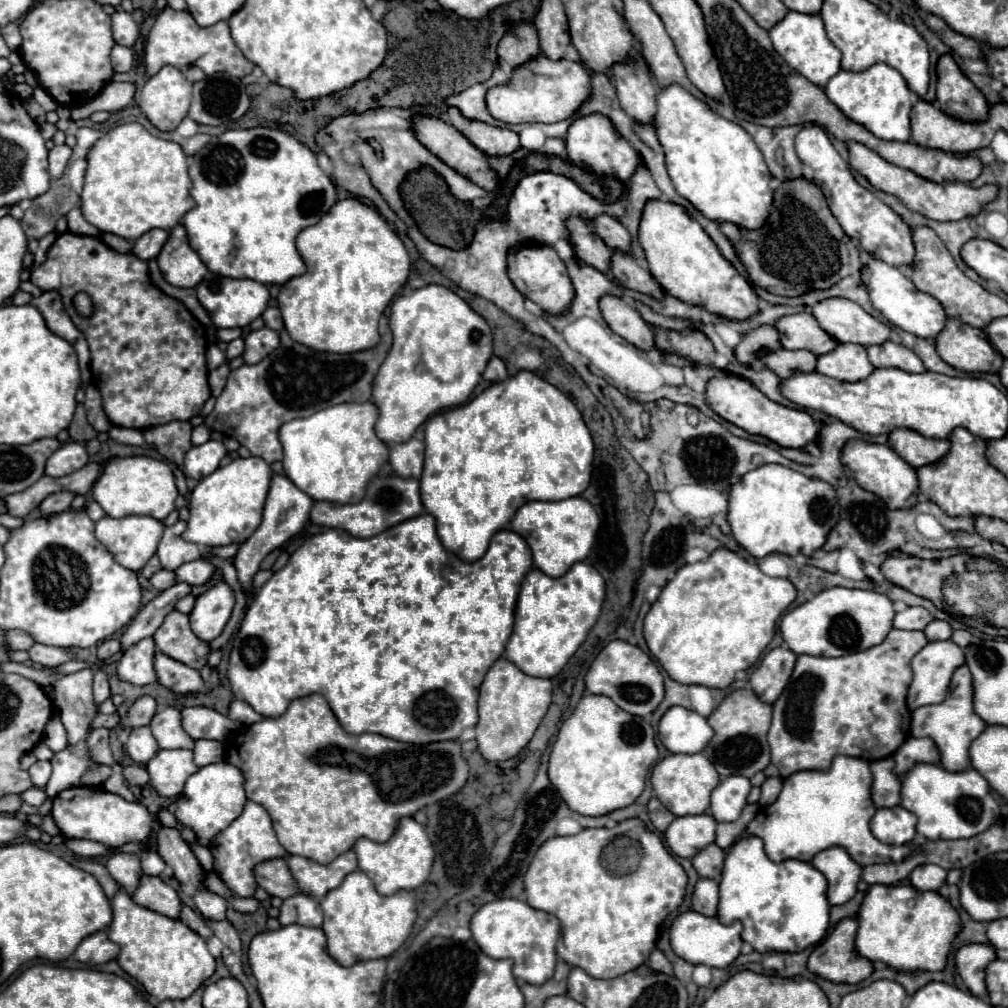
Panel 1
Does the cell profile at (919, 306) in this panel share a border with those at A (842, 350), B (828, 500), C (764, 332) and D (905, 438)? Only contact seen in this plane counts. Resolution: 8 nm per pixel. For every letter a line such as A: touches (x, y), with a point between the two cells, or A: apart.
A: apart
B: apart
C: apart
D: apart

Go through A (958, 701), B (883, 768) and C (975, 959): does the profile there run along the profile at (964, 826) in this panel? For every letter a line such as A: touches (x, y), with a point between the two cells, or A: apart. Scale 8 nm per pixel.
A: touches (954, 770)
B: touches (899, 791)
C: apart

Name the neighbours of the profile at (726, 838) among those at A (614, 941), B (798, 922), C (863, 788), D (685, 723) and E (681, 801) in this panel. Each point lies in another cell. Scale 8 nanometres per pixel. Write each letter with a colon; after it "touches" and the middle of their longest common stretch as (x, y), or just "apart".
A: apart
B: touches (734, 841)
C: touches (751, 821)
D: apart
E: apart

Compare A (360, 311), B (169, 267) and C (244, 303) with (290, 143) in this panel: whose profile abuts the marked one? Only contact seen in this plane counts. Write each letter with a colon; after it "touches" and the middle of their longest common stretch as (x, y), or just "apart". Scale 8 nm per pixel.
A: touches (295, 244)
B: touches (193, 248)
C: touches (239, 278)

